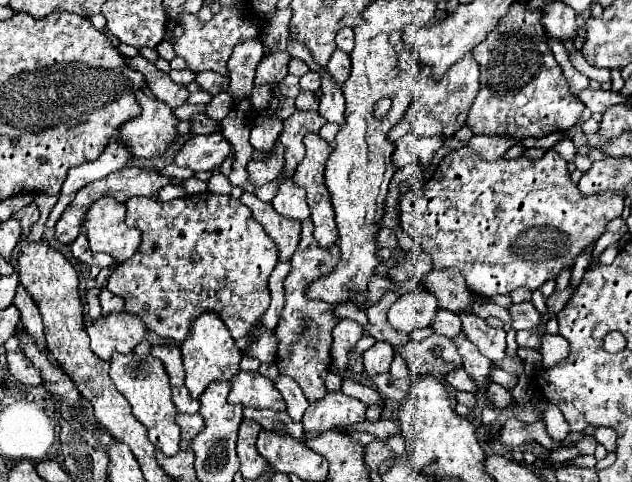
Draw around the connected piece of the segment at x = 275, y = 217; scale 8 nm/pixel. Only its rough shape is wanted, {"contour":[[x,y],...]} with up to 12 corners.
{"contour":[[243,193],[253,217],[277,243],[279,259],[291,259],[301,221],[273,211],[271,203]]}

